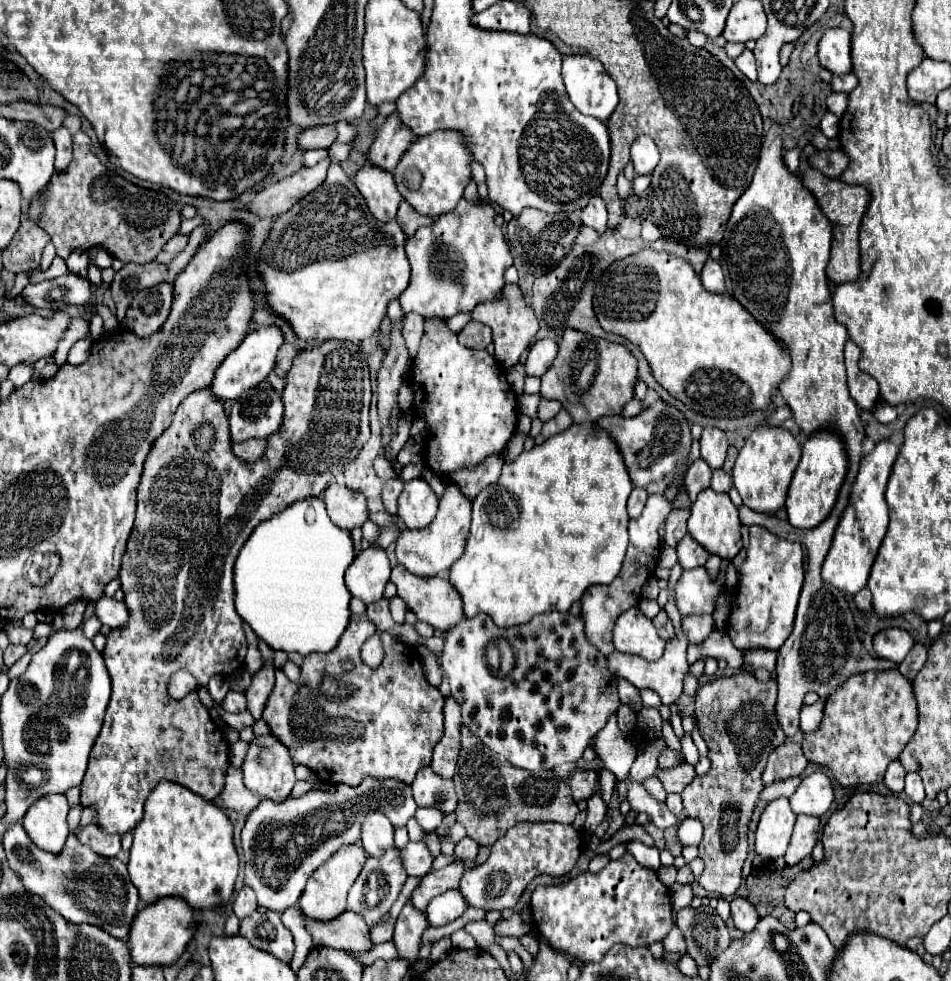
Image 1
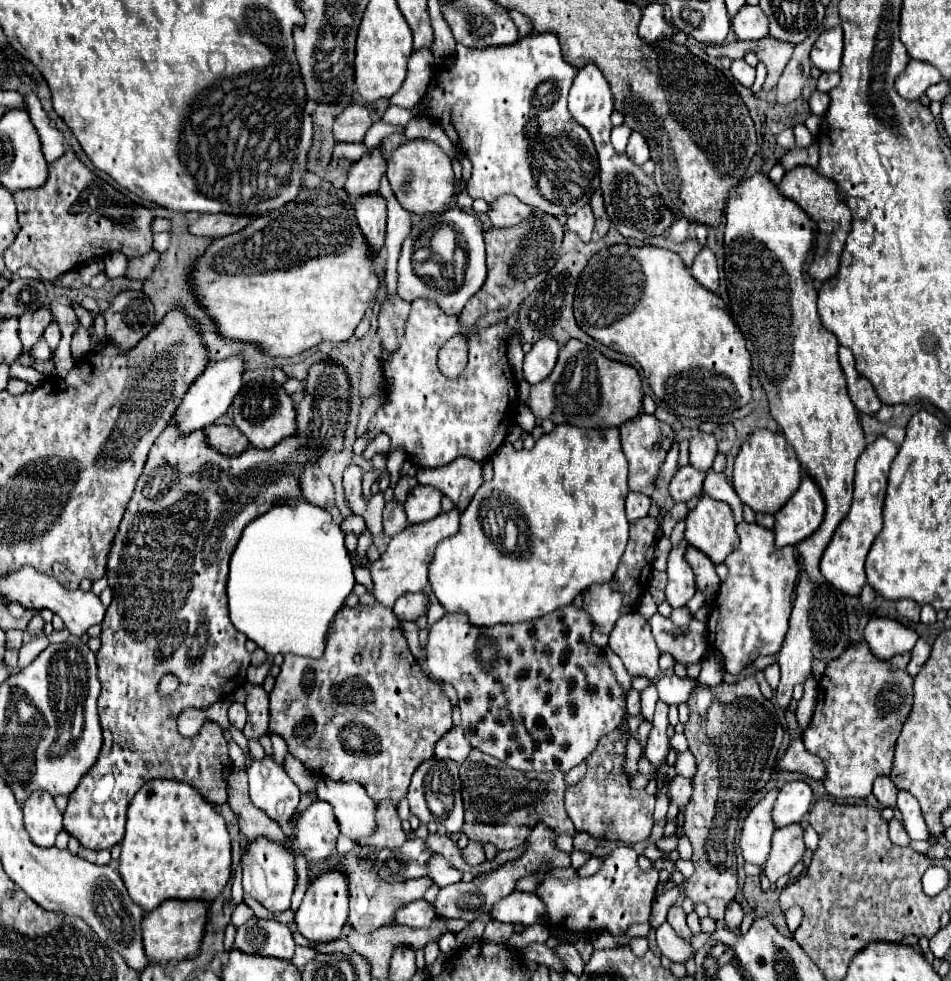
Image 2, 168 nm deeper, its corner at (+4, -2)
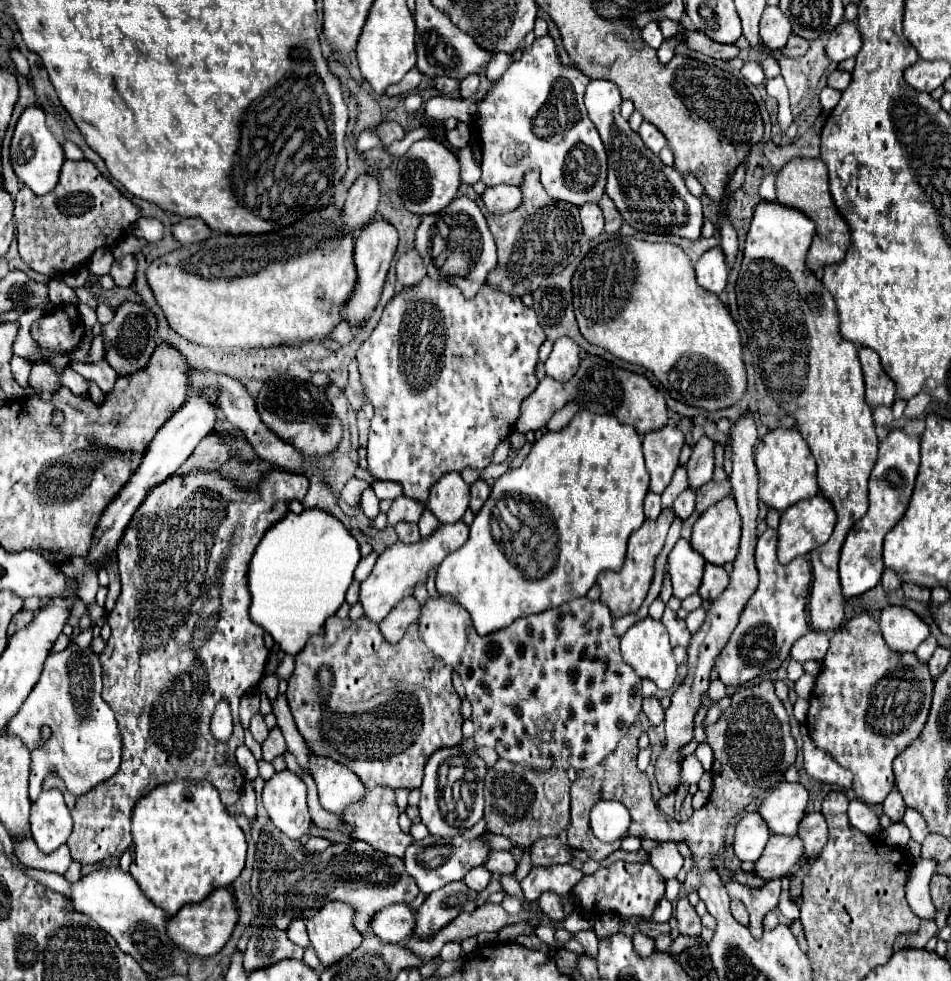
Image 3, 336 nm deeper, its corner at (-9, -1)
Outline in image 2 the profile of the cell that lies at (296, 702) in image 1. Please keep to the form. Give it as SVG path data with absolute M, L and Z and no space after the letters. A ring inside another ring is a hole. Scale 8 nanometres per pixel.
M379 603L369 607L355 605L343 607L343 611L335 615L321 659L285 655L285 663L269 695L269 731L279 733L289 753L315 775L335 781L357 781L375 801L401 801L407 795L415 769L433 757L435 743L453 727L451 709L453 705L447 695L439 691L439 685L431 683L423 671L419 681L419 665L409 651L403 623L395 619L393 611ZM357 655L361 657L359 663L355 661Z

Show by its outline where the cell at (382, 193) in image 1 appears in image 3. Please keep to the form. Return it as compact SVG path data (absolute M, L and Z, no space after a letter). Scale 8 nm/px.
M374 216L364 228L360 228L360 232L356 234L356 268L358 268L358 284L356 284L356 294L352 294L352 298L348 300L348 304L344 306L344 320L352 322L352 324L360 324L366 322L370 312L374 310L374 306L378 304L390 262L394 258L398 246L398 232L392 224L386 222L386 218L382 216Z

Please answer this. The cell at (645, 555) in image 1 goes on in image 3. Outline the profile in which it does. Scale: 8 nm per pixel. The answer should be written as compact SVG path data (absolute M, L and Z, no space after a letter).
M664 508L656 520L646 520L642 524L642 528L638 528L628 540L628 554L626 554L626 562L624 562L622 570L600 574L600 578L598 578L598 586L602 590L600 600L610 608L614 618L626 616L626 614L636 614L638 608L642 606L642 602L648 594L648 588L652 584L654 560L664 548L666 534L668 534L668 528L670 528L672 520L674 520L674 510L672 508Z

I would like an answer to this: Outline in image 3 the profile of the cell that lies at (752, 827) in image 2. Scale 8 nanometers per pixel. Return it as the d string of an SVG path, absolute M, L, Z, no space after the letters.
M758 812L744 814L736 826L734 852L742 862L756 862L770 838L770 828Z

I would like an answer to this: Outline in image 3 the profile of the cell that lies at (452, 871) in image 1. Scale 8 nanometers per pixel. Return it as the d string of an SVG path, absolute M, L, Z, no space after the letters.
M272 822L260 832L250 888L252 896L258 900L258 918L262 924L286 930L292 918L308 918L326 902L340 900L354 906L356 928L362 936L370 932L370 922L378 910L400 902L412 902L420 892L400 858L382 854L368 842L340 842L324 852L306 852L300 840L288 838Z

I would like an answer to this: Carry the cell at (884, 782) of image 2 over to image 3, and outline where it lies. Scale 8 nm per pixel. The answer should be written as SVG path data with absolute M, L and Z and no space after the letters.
M894 788L894 790L886 796L886 800L882 802L882 808L884 808L884 814L886 814L886 816L890 816L892 820L900 822L902 816L904 816L904 810L906 810L906 804L904 804L902 794Z

